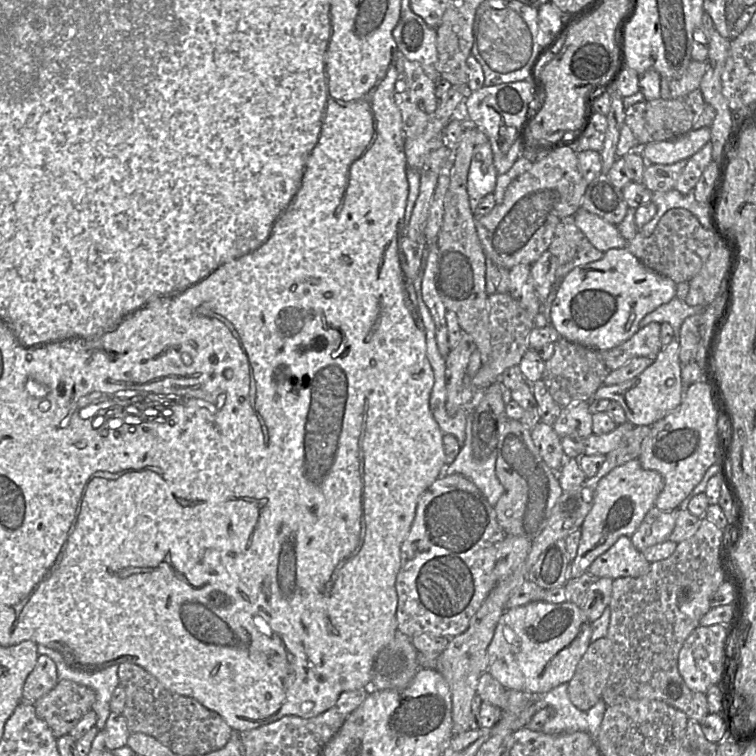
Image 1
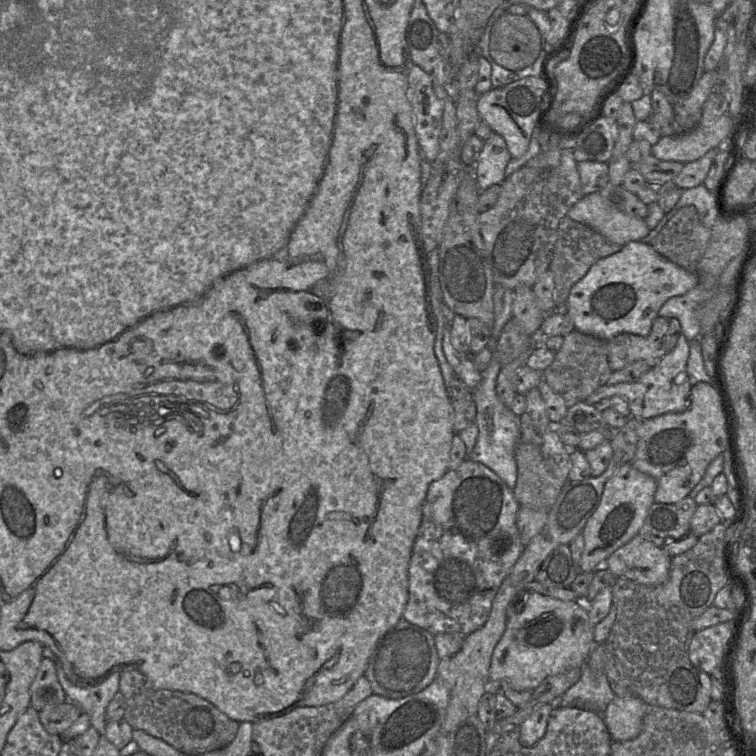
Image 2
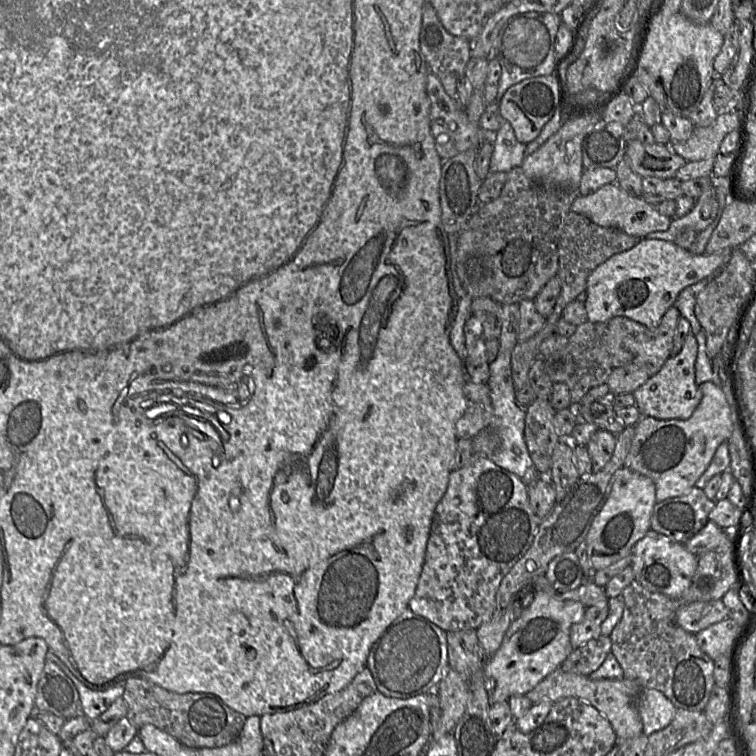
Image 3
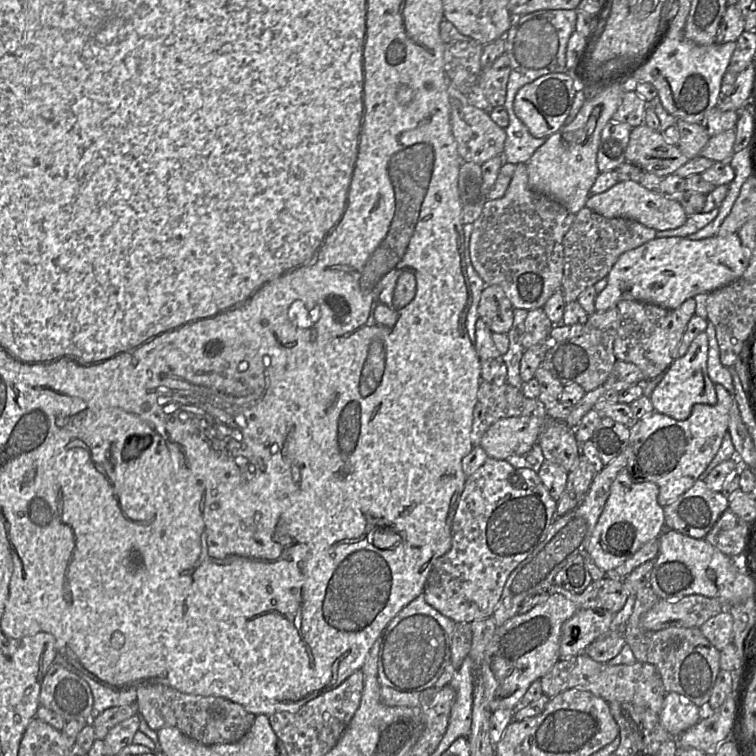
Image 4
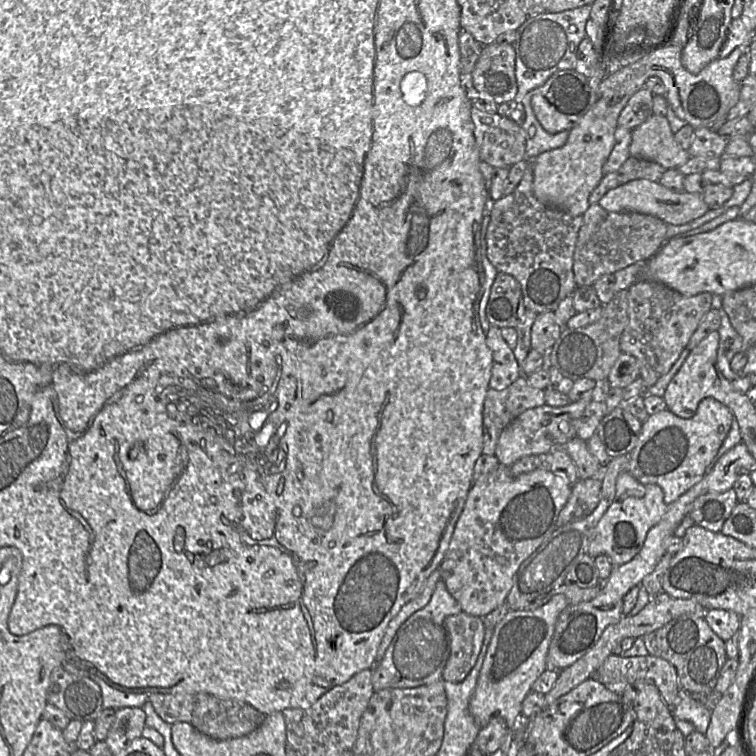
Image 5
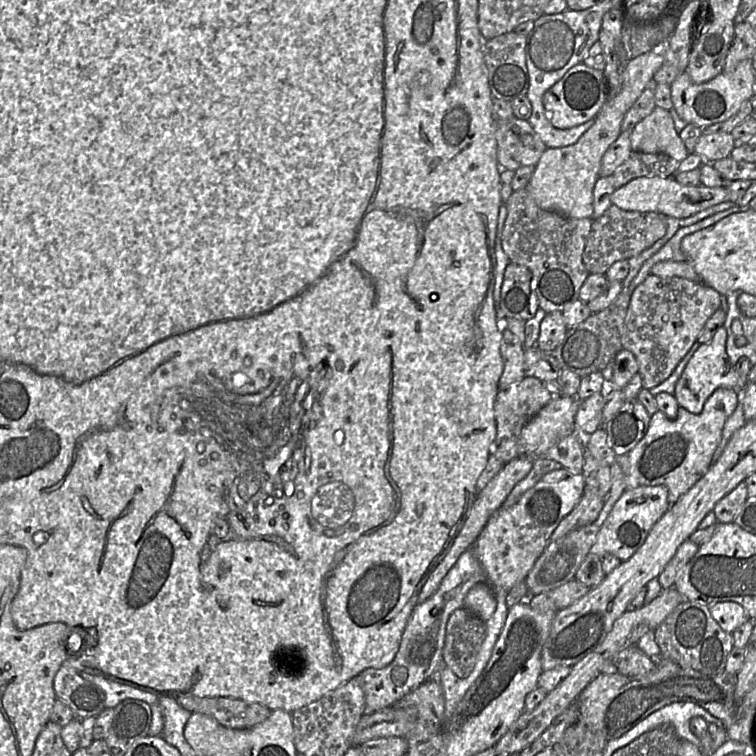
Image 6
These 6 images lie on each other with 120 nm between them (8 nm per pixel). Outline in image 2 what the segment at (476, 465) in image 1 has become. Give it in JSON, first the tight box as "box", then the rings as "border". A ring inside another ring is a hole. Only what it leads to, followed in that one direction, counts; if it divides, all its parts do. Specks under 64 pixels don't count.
{"box":[469,359,521,488],"border":[[[493,359],[481,372],[481,382],[473,390],[476,404],[474,423],[478,427],[478,436],[469,459],[480,462],[495,472],[510,488],[514,488],[517,481],[517,463],[515,448],[521,440],[520,416],[514,414],[498,397],[496,381],[501,370],[501,364]]]}

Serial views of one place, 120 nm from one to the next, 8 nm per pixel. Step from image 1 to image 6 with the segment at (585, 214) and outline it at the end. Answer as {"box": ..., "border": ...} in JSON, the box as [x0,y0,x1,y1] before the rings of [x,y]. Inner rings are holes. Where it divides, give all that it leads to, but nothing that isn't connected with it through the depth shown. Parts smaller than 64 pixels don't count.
{"box":[612,177,729,218],"border":[[[639,177],[616,189],[612,196],[613,205],[625,211],[661,213],[667,217],[687,218],[721,202],[729,201],[729,192],[723,186],[683,186],[673,177]]]}

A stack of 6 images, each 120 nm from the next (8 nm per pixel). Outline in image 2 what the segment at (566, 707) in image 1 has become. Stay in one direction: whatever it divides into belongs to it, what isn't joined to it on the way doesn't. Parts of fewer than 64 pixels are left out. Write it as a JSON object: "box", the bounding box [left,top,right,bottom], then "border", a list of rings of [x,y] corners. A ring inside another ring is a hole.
{"box":[551,664,615,714],"border":[[[586,664],[581,667],[581,678],[561,696],[551,702],[552,709],[575,707],[603,714],[615,697],[605,672],[597,672]]]}

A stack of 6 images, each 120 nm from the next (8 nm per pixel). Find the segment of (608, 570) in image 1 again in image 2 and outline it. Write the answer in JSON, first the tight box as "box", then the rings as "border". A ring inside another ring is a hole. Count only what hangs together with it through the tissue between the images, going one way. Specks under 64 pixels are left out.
{"box":[604,535,671,586],"border":[[[637,535],[614,551],[604,565],[617,578],[655,586],[668,580],[671,559],[663,547]]]}

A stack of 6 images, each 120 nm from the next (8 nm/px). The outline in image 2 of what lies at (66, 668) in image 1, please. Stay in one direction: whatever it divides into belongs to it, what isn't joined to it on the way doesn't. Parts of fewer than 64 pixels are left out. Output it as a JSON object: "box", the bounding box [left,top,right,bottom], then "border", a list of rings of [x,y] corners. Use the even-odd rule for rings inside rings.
{"box":[42,648,120,735],"border":[[[43,648],[42,656],[54,662],[58,681],[66,694],[67,701],[78,706],[82,713],[89,715],[91,726],[103,735],[107,723],[106,708],[119,691],[120,673],[111,674],[99,684],[78,683],[65,674],[49,648]]]}

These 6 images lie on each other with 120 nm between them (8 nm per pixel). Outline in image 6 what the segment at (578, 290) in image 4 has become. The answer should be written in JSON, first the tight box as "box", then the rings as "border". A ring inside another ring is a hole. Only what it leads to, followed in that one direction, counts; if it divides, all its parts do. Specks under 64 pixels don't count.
{"box":[582,204,667,275],"border":[[[612,204],[603,215],[592,220],[582,256],[589,274],[604,275],[615,262],[628,260],[651,247],[666,234],[667,218],[661,213],[625,211]]]}

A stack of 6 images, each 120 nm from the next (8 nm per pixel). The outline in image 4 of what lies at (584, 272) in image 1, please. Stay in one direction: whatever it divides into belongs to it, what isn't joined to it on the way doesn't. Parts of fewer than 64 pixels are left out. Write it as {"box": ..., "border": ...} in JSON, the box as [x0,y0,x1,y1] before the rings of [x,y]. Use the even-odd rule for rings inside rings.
{"box":[595,233,749,311],"border":[[[737,233],[701,240],[689,240],[686,237],[656,238],[618,258],[606,277],[606,287],[595,299],[595,311],[607,311],[623,300],[674,310],[697,294],[710,293],[737,280],[748,263],[749,251],[743,248]]]}

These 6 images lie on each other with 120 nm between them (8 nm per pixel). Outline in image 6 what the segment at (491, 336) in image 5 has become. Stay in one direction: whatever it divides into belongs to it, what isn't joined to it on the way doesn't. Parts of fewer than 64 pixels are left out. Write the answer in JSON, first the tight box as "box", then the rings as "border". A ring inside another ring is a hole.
{"box":[498,329,527,390],"border":[[[507,329],[502,331],[502,335],[500,353],[504,369],[498,382],[500,390],[520,382],[527,375],[523,344]]]}

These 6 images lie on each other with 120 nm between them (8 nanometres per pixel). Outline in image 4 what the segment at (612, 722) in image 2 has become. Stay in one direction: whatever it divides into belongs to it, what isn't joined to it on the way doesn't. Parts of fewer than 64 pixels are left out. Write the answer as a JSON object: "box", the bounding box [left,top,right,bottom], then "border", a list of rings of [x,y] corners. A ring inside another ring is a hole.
{"box":[658,692,700,736],"border":[[[667,692],[658,713],[662,726],[674,736],[679,736],[699,722],[700,707],[676,692]]]}

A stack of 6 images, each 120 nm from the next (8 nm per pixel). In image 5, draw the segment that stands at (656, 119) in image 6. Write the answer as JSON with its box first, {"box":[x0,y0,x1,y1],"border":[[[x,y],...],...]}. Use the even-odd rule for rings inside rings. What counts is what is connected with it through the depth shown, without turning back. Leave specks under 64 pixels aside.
{"box":[629,115,690,169],"border":[[[652,115],[631,131],[629,154],[656,162],[665,169],[676,169],[690,157],[676,142],[666,116]]]}

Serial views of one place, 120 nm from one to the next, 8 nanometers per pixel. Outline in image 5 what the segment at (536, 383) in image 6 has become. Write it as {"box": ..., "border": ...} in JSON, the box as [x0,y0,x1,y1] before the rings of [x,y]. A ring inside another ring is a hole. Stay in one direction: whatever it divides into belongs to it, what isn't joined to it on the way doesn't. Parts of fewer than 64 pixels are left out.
{"box":[482,375,544,455],"border":[[[524,375],[503,390],[489,388],[482,410],[482,453],[494,455],[502,431],[524,411],[544,404],[544,390],[530,386]]]}

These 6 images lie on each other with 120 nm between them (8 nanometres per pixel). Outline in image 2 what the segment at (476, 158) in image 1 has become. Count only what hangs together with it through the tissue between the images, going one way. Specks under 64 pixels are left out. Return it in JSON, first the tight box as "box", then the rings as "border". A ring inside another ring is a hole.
{"box":[471,133,511,191],"border":[[[493,133],[485,141],[475,166],[471,167],[479,191],[494,184],[501,184],[506,178],[505,168],[511,155],[505,140],[499,134]]]}

